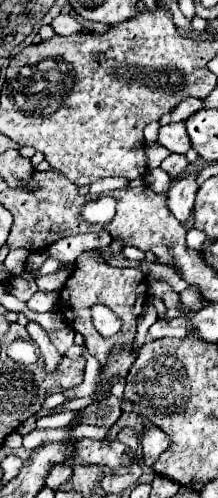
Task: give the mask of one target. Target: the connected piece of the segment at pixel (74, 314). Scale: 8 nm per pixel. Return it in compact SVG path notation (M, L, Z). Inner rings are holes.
M84 252L74 262L74 272L60 292L58 312L62 314L64 322L72 330L80 332L86 338L88 352L94 358L98 358L100 364L104 364L108 360L108 354L112 352L112 346L116 346L116 342L132 342L134 340L136 320L138 320L146 300L148 300L148 284L146 284L146 276L138 268L114 268L114 266L98 260L92 252ZM94 304L108 306L122 320L122 328L116 336L106 338L106 336L98 334L98 330L94 328L94 324L90 320L90 308Z

